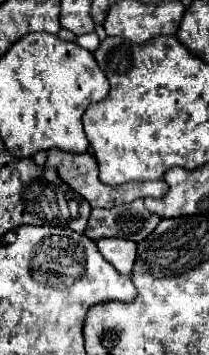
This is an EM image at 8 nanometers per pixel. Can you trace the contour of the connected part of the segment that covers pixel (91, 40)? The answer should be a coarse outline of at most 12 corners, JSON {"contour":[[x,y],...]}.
{"contour":[[95,31],[79,35],[77,45],[93,51],[99,45]]}

